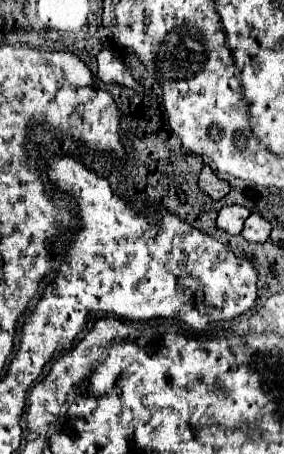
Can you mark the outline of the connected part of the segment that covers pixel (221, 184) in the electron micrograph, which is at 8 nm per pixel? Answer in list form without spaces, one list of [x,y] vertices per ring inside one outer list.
[[[203,166],[201,174],[199,174],[199,188],[211,196],[213,200],[221,200],[223,196],[229,194],[229,182],[221,180],[215,176],[215,172],[209,166]]]

